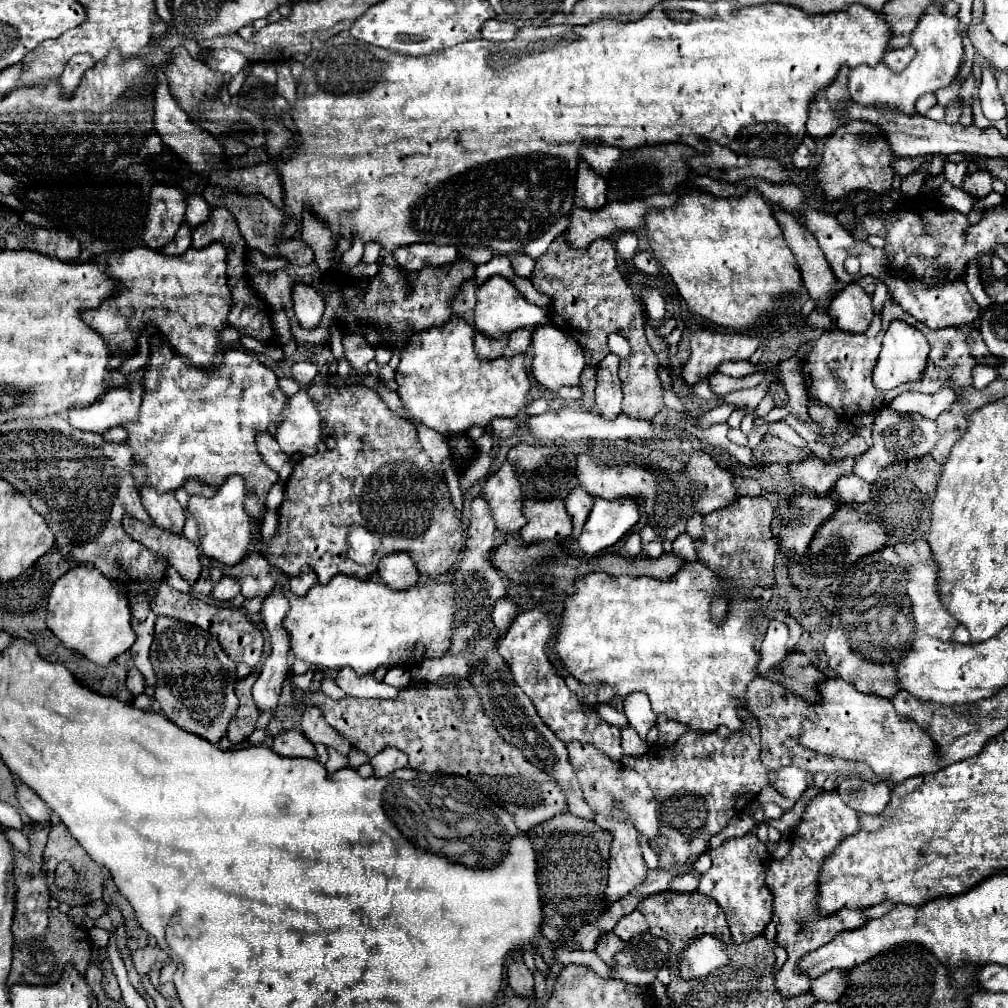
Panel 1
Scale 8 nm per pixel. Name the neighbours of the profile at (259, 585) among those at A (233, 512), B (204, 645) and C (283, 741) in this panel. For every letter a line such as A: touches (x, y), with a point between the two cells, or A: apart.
A: touches (229, 565)
B: apart
C: apart

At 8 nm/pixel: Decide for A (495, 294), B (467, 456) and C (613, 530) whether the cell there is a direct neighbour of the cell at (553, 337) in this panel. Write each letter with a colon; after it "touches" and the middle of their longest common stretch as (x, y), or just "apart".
A: touches (540, 324)
B: apart
C: apart

